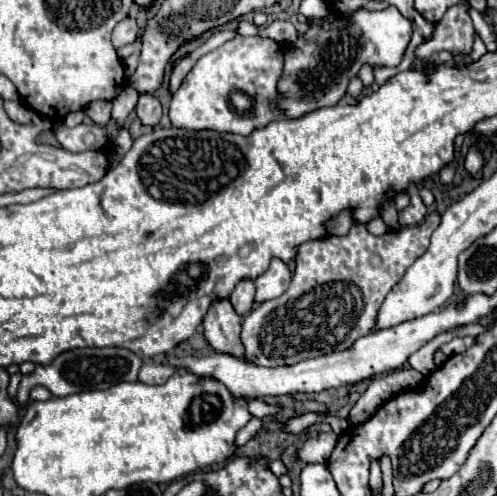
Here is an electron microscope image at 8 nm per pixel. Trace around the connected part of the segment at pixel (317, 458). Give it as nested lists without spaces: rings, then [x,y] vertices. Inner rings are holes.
[[[333,431],[319,433],[315,437],[309,437],[301,445],[295,457],[305,463],[325,463],[325,459],[329,459],[329,455],[333,453],[335,445],[337,445],[337,435]]]

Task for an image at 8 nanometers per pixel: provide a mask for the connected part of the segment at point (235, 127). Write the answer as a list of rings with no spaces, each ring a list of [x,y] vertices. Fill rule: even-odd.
[[[235,35],[225,45],[199,57],[185,81],[181,83],[181,87],[173,93],[169,107],[169,119],[173,127],[191,131],[211,129],[239,135],[249,135],[255,129],[267,127],[271,121],[283,115],[281,107],[275,105],[275,101],[281,97],[281,93],[277,91],[277,83],[283,75],[283,63],[285,47],[279,45],[275,39],[259,35]],[[239,93],[251,99],[247,107],[245,103],[237,105],[233,101],[233,97]]]

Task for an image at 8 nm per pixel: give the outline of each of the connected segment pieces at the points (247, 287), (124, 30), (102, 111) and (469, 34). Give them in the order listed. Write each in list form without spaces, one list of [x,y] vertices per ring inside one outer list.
[[[243,279],[237,283],[233,293],[229,295],[229,301],[233,303],[233,309],[237,311],[237,315],[243,317],[245,313],[249,313],[253,309],[253,305],[255,305],[253,295],[255,295],[255,285],[249,279]]]
[[[123,19],[121,23],[117,23],[117,27],[113,29],[113,47],[121,49],[123,45],[129,45],[135,41],[137,35],[137,23],[133,19]]]
[[[93,101],[89,107],[85,107],[85,115],[91,117],[95,125],[105,127],[111,121],[111,101]]]
[[[467,1],[449,7],[447,13],[443,15],[443,19],[437,23],[433,39],[429,39],[429,43],[421,43],[421,47],[417,47],[417,57],[419,59],[433,57],[441,49],[445,49],[449,53],[469,55],[471,45],[473,45],[475,27],[471,23],[471,17],[467,15],[467,9],[469,9]]]

